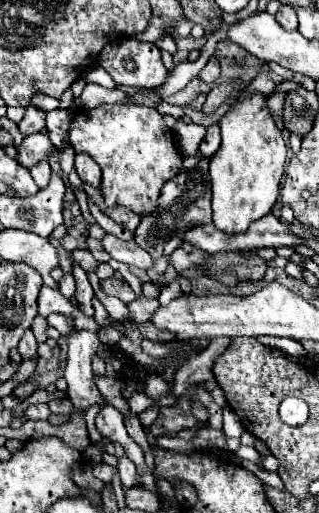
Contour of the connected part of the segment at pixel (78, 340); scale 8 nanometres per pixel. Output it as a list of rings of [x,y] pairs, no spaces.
[[[78,330],[74,336],[68,336],[68,364],[64,378],[68,382],[68,400],[74,404],[74,410],[84,414],[90,406],[108,404],[94,384],[94,374],[90,368],[90,358],[96,354],[100,340],[92,332]]]

